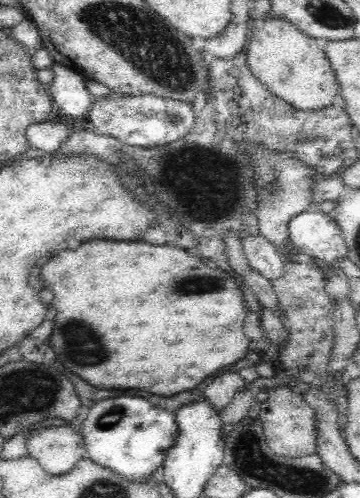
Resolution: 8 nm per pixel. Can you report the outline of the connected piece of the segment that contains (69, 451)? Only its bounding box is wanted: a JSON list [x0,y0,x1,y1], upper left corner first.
[26,425,86,476]

